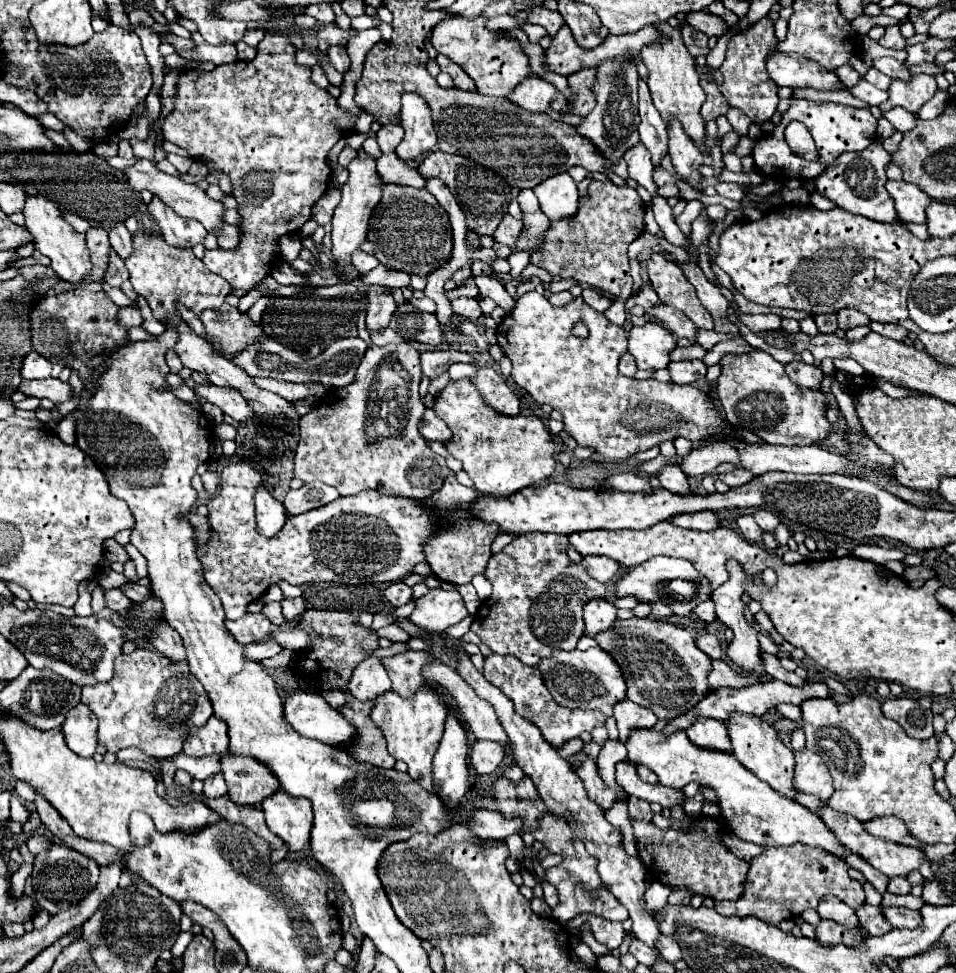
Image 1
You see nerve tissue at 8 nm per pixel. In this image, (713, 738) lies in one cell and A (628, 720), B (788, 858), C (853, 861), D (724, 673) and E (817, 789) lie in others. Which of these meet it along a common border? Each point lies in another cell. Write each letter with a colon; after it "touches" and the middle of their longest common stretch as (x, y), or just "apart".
A: apart
B: apart
C: touches (704, 747)
D: apart
E: apart

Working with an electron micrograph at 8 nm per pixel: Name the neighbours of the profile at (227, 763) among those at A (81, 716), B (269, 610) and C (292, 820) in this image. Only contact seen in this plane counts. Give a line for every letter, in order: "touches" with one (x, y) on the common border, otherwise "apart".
A: apart
B: apart
C: touches (269, 795)

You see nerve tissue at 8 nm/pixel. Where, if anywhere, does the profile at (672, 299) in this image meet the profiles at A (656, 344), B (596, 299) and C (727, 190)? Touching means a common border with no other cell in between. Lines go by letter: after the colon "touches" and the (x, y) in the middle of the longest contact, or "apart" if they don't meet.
A: apart
B: apart
C: apart

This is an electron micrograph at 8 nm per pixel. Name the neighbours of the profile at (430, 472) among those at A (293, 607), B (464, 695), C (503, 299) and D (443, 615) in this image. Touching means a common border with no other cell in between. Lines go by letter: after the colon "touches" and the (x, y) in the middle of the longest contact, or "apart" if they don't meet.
A: apart
B: apart
C: apart
D: apart

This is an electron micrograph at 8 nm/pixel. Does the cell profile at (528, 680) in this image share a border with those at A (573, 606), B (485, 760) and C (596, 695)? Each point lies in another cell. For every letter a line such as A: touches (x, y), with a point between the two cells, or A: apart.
A: touches (515, 657)
B: apart
C: touches (564, 705)

